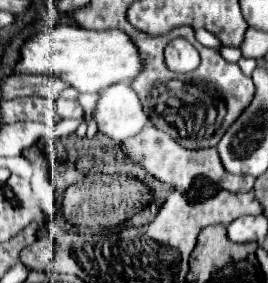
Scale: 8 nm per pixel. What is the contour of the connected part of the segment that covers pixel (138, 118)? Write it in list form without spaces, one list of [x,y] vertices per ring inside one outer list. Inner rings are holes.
[[[128,84],[106,88],[100,94],[94,118],[100,132],[118,144],[140,134],[150,124],[150,116],[146,114],[138,94]]]

